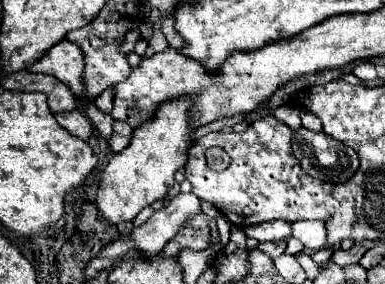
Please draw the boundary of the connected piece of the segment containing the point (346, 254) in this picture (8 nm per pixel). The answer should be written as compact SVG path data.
M355 244L351 250L333 250L333 256L331 256L331 260L335 262L335 264L339 264L339 266L347 266L347 264L355 264L363 254L365 254L365 246L361 246L361 244Z

